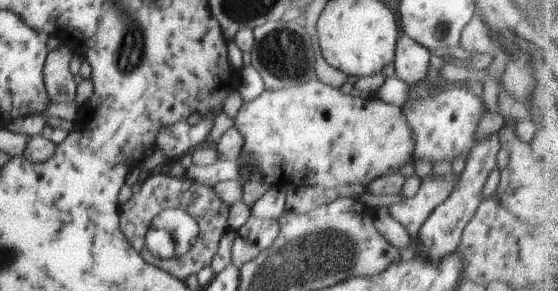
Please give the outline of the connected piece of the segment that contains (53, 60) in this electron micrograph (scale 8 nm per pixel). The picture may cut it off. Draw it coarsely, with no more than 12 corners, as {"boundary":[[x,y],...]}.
{"boundary":[[63,43],[46,56],[43,76],[50,102],[71,104],[76,85],[72,55]]}

